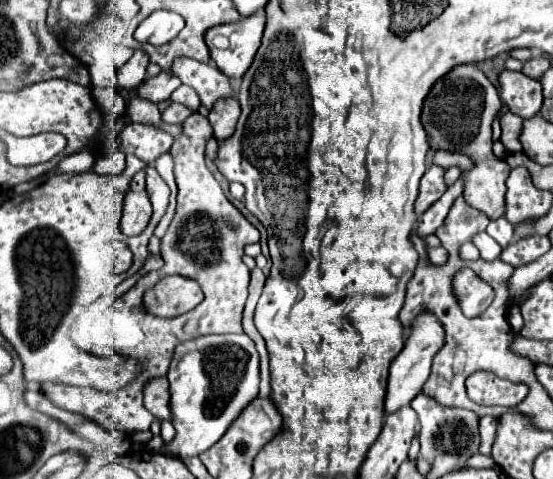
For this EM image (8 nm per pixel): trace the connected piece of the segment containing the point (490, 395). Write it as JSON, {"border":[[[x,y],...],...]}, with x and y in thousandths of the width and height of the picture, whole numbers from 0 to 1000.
{"border":[[[863,775],[844,791],[844,825],[866,846],[935,850],[953,825],[953,804],[902,791],[881,775]]]}

